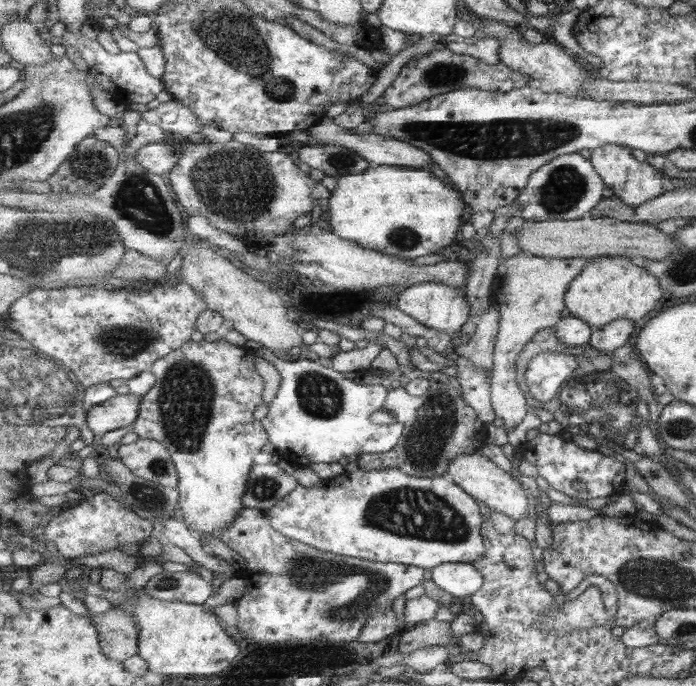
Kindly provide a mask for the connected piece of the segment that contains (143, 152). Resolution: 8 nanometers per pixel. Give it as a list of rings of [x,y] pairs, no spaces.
[[[171,142],[153,143],[136,152],[136,161],[143,170],[166,176],[177,166],[178,156]]]

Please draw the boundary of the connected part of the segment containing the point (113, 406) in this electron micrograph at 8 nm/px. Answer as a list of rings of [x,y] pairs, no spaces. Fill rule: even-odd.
[[[133,393],[116,395],[104,404],[86,411],[88,427],[94,434],[103,435],[119,428],[132,428],[139,416],[142,396]]]

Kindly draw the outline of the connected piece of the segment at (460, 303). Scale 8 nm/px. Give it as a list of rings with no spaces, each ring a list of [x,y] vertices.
[[[433,282],[417,284],[399,292],[397,306],[420,324],[437,331],[460,331],[463,324],[471,320],[473,312],[473,306],[468,303],[466,296],[462,295],[462,291]]]

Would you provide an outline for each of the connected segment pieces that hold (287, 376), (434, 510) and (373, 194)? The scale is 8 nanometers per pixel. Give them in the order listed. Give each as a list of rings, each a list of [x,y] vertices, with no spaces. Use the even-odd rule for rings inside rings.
[[[259,346],[259,350],[262,358],[269,359],[282,376],[279,393],[269,405],[269,414],[262,420],[279,458],[290,461],[297,468],[307,467],[312,462],[344,463],[345,458],[353,454],[379,456],[400,443],[405,430],[402,423],[371,422],[371,414],[381,410],[387,400],[389,392],[385,386],[353,382],[318,360],[289,361],[269,348]]]
[[[358,468],[333,478],[323,479],[317,486],[300,484],[291,494],[267,511],[272,525],[291,540],[341,556],[390,562],[432,569],[440,564],[473,563],[486,554],[481,536],[484,516],[477,499],[447,476],[409,476],[399,468],[378,468],[367,472]]]
[[[373,165],[365,174],[337,178],[330,198],[330,227],[341,238],[389,254],[411,258],[447,250],[461,230],[465,204],[462,192],[437,178],[433,172],[411,167]]]

